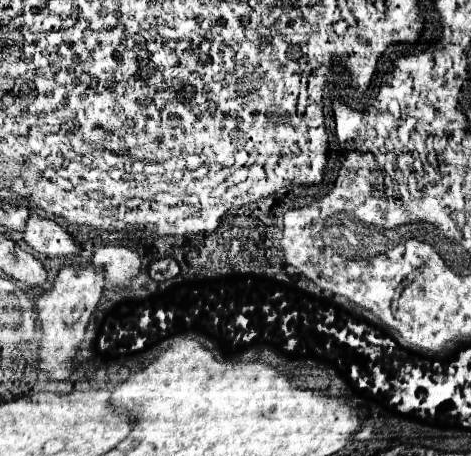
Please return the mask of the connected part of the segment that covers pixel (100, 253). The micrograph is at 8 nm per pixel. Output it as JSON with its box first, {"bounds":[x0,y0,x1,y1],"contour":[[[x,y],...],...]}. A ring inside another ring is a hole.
{"bounds":[91,243,141,285],"contour":[[[101,243],[91,257],[93,265],[101,269],[105,265],[105,281],[113,285],[129,285],[129,281],[139,273],[141,259],[137,251],[127,245]]]}

